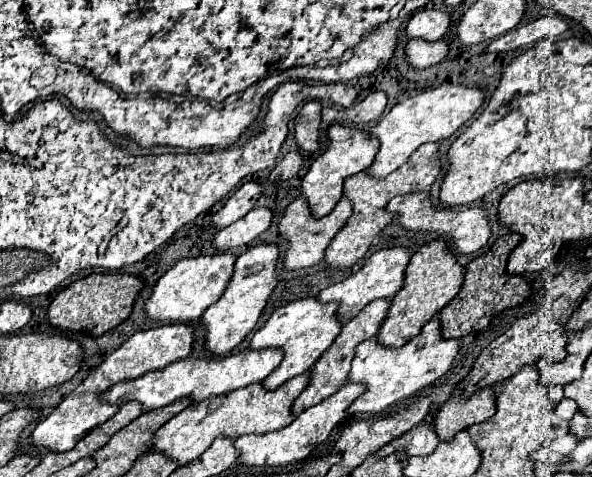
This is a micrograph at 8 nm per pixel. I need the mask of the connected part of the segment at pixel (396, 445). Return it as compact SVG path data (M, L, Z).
M421 421L419 425L415 425L401 437L389 441L389 445L385 445L385 449L379 449L377 457L385 457L385 455L391 455L391 453L403 451L403 449L409 455L425 455L425 453L433 453L433 449L437 449L439 443L441 443L441 439L435 433L435 425L431 421Z

